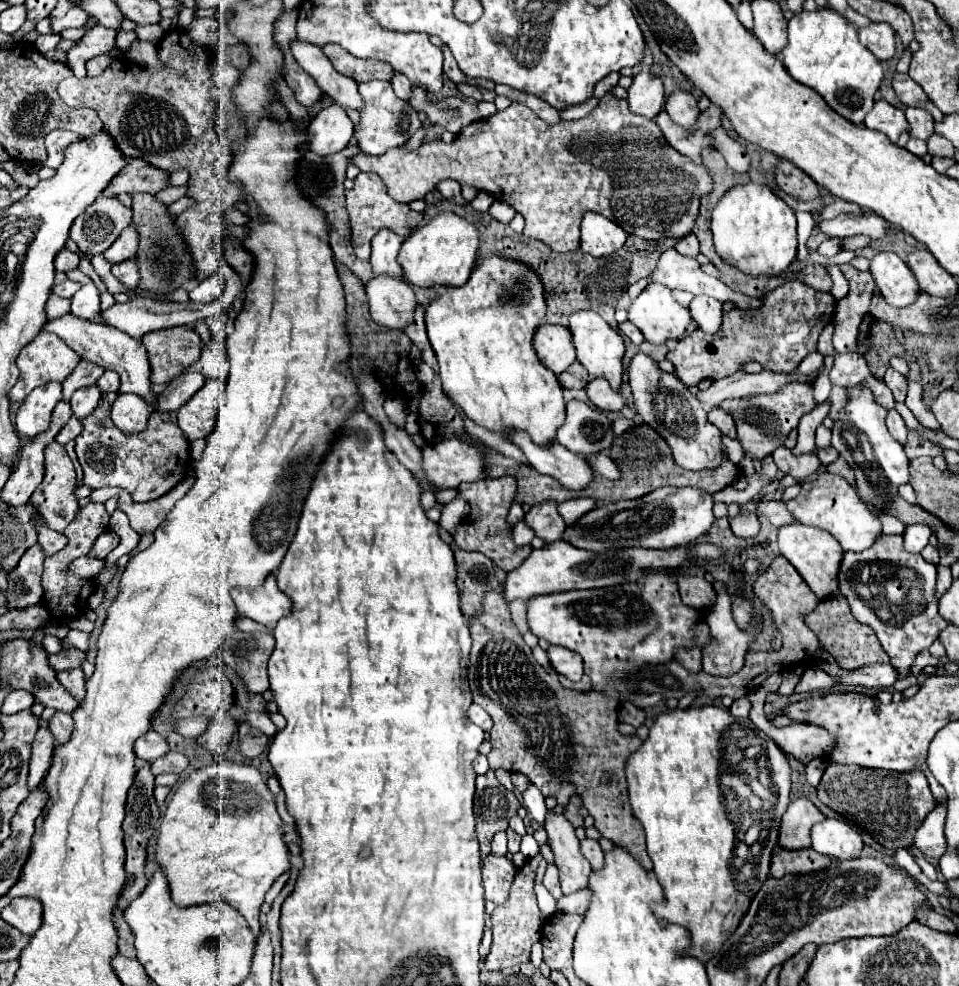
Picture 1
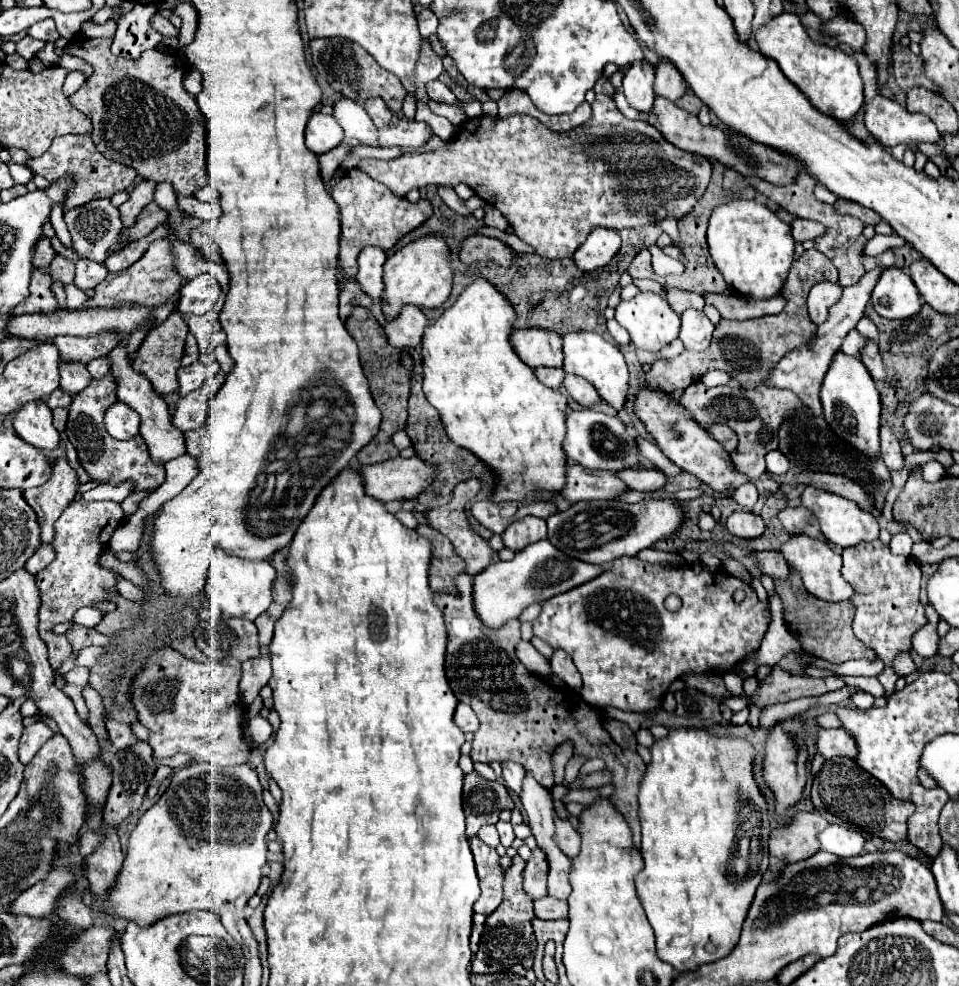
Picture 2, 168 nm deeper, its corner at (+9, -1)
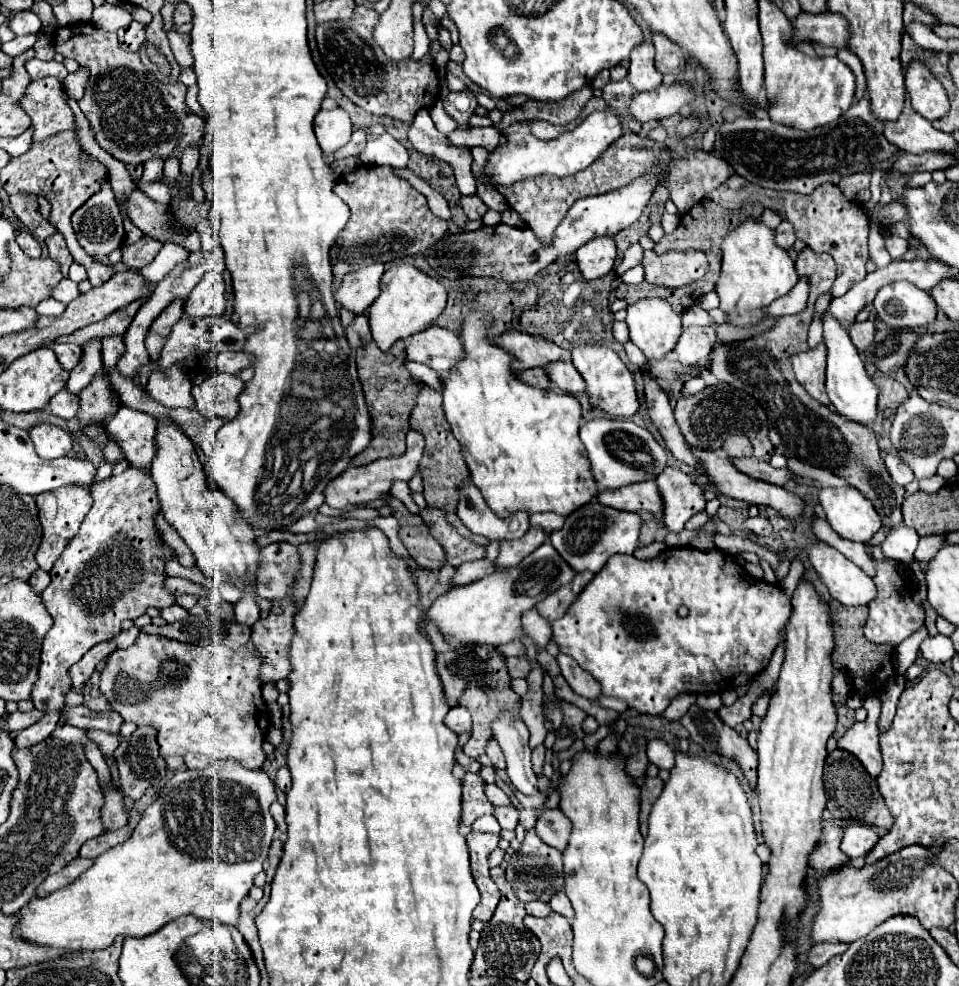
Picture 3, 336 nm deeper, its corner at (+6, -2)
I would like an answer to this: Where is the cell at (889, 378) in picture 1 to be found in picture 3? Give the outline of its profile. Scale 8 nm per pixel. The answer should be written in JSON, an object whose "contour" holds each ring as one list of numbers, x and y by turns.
{"contour":[[866,320,866,322,854,322,854,324,850,324,848,332,850,332,850,338,852,338,854,346,862,352,862,350,866,350,872,344,876,330,874,330,874,322]]}

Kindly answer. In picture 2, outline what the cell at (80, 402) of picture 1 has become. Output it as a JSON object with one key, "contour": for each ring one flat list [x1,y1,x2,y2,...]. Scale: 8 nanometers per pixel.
{"contour":[[61,361,61,389,65,393,79,393,91,383,91,375,85,367,69,367,69,363]]}

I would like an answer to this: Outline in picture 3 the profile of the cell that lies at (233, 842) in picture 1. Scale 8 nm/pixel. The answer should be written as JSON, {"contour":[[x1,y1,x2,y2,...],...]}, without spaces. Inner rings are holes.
{"contour":[[214,760,204,770,180,770,160,790,154,804,150,804,134,828,128,842,104,852,94,866,78,876,70,886,50,892,44,898,30,900,18,914,12,932,18,940,32,944,62,948,62,950,104,950,116,936,142,938,154,934,178,916,192,914,200,920,220,924,238,922,238,906,248,890,254,886,254,876,262,872,268,848,276,830,270,814,270,804,276,802,276,788,268,774,260,768,250,770,236,760],[176,806,176,812,170,808],[172,820,172,844,166,822]]}

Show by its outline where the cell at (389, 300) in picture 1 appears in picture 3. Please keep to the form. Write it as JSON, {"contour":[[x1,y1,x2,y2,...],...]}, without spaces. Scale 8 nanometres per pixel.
{"contour":[[430,326,428,330,410,336,406,340,406,348,408,360,426,364,444,378,460,360,464,360,462,340,454,332,438,326]]}

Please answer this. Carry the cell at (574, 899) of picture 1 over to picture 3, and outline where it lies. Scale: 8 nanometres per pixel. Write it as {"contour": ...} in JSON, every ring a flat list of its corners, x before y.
{"contour":[[526,902,526,912,530,916,544,918,544,916,548,916,548,912,552,912,552,908,548,904,544,904,544,902]]}

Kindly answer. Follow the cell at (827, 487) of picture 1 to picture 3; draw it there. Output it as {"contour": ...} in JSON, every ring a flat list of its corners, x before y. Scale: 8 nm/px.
{"contour":[[852,486,838,490,822,488,820,504,826,512,830,526,852,542,868,542,880,528,880,516,876,514,872,502]]}

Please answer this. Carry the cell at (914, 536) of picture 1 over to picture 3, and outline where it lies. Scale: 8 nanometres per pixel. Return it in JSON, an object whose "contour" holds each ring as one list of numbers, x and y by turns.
{"contour":[[898,524,886,532,886,540,880,544,880,548,886,558,906,564,914,558,914,550,918,546,918,540,920,540,920,536,914,528,906,526,906,524]]}

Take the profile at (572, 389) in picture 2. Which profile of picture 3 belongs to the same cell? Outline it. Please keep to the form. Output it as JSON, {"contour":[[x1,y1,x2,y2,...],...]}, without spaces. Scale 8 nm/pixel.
{"contour":[[552,362,548,364,546,368,546,374,550,378,550,382,554,382,560,390,568,392,568,394,578,394,578,392,584,392,584,380,582,376,576,372,574,364,572,362]]}

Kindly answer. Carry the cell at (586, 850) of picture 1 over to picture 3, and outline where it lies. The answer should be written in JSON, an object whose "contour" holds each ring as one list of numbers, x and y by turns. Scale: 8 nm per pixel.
{"contour":[[546,810,536,822,536,832,542,842,546,842,552,848,558,848,560,852,568,844,568,836,572,830,570,820,560,810]]}

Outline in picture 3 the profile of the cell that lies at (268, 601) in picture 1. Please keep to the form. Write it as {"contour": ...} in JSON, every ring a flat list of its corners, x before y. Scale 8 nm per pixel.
{"contour":[[168,420,158,422,156,444,158,444,158,452,152,460,150,472,158,488,160,514,186,542,186,546,196,556,198,568,208,578,216,578,216,574,222,570,232,578,232,584,244,592,244,598,234,604,236,622,252,626,260,618,260,608,254,602,250,588,244,586,242,580,234,580,234,578,244,578,248,570,258,572,260,548,254,544,252,526,238,520,238,510,234,500,224,496,224,492,210,490,206,486,206,472,196,456,196,450,178,426,174,426]]}

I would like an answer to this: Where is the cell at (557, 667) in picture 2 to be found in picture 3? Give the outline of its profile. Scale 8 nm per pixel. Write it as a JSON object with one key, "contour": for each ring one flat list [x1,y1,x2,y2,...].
{"contour":[[560,654,558,664,562,668,562,676,566,678,566,682,570,684,570,688,576,694,590,698,590,700,596,700,598,696,602,696,602,690,600,690,600,684,596,682,596,678,592,674,588,674,586,670,582,670,572,656]]}

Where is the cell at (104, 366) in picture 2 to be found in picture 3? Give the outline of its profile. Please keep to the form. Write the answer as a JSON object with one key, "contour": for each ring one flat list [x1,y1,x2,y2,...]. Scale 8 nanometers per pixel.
{"contour":[[106,336,102,338,102,358,104,358,104,368,116,366,120,356,124,354,124,338,122,336]]}

